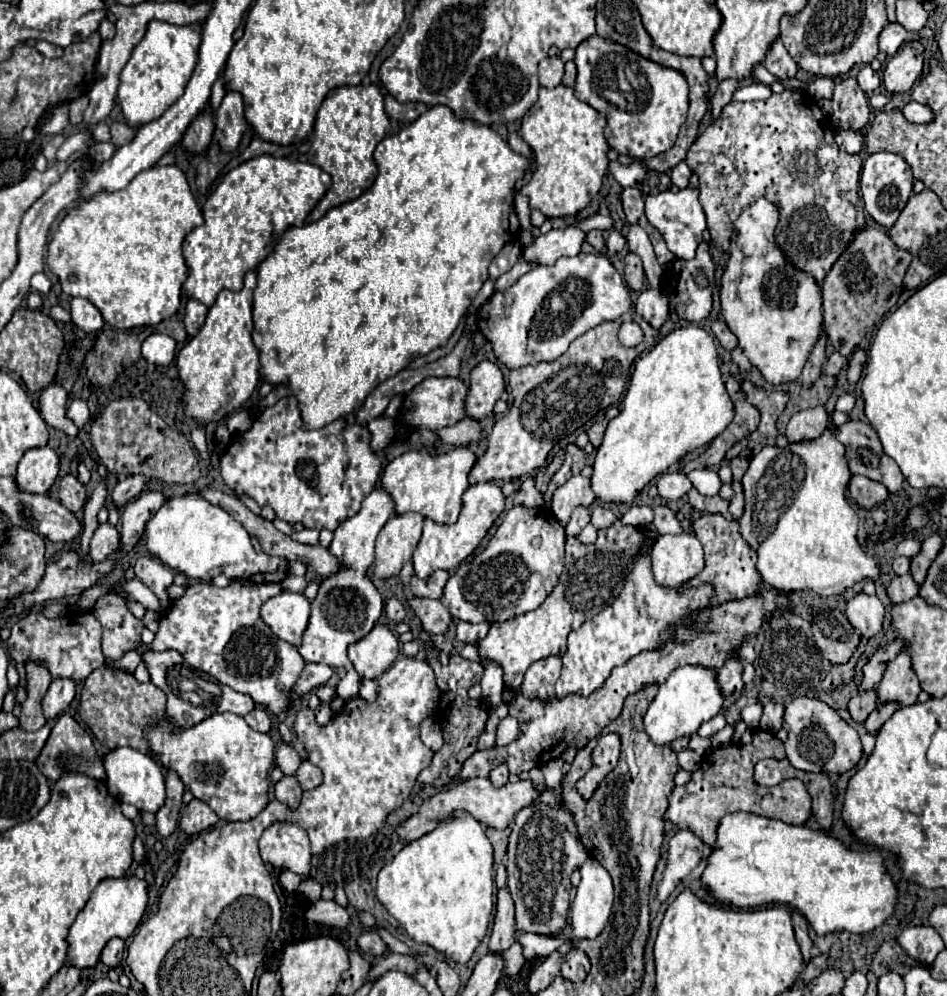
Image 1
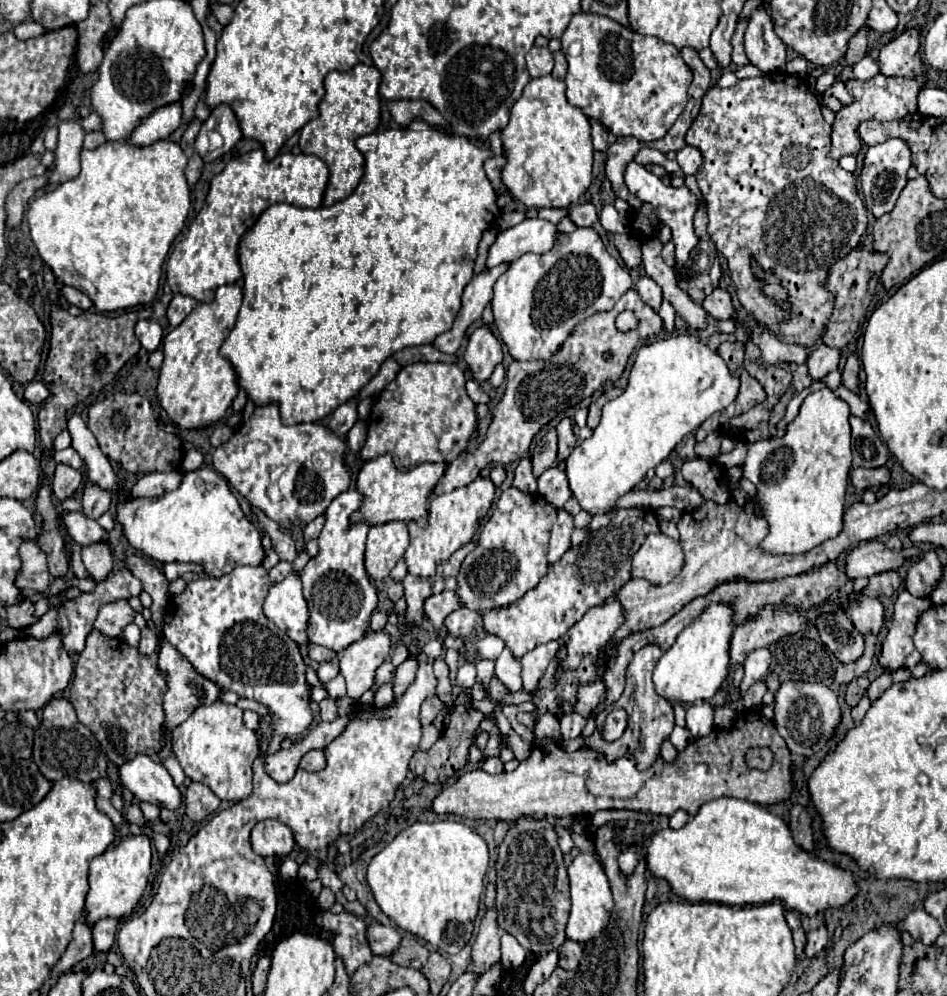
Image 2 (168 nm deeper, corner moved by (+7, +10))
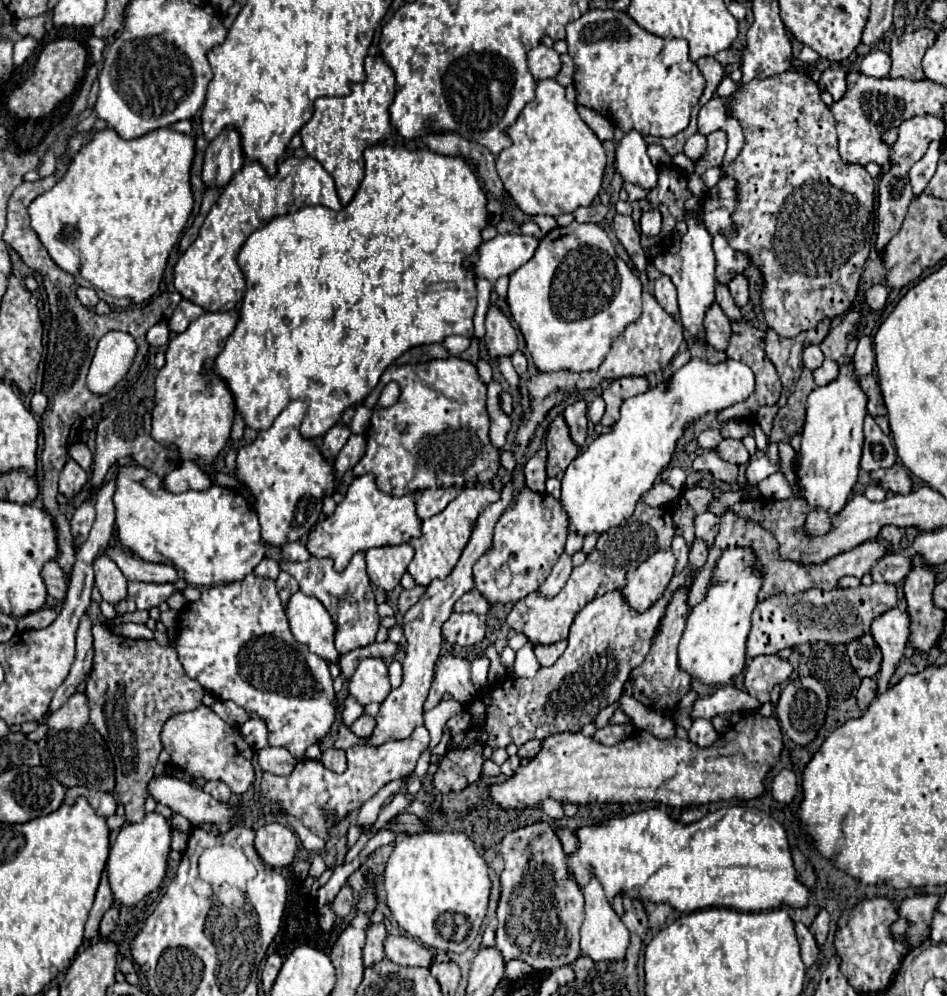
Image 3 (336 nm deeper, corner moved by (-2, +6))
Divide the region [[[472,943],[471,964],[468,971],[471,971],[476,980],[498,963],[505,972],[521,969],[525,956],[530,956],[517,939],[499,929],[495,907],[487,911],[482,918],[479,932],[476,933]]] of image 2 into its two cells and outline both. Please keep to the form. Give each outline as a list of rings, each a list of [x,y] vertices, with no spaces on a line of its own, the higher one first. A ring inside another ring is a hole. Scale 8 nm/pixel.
[[[494,907],[482,918],[479,932],[476,933],[472,942],[471,964],[468,971],[471,971],[476,980],[483,976],[491,966],[500,963],[500,933]]]
[[[501,931],[500,933],[500,952],[500,964],[505,972],[523,968],[521,964],[523,964],[525,956],[530,956],[528,951],[525,951],[525,949],[520,946],[517,939],[505,931]]]

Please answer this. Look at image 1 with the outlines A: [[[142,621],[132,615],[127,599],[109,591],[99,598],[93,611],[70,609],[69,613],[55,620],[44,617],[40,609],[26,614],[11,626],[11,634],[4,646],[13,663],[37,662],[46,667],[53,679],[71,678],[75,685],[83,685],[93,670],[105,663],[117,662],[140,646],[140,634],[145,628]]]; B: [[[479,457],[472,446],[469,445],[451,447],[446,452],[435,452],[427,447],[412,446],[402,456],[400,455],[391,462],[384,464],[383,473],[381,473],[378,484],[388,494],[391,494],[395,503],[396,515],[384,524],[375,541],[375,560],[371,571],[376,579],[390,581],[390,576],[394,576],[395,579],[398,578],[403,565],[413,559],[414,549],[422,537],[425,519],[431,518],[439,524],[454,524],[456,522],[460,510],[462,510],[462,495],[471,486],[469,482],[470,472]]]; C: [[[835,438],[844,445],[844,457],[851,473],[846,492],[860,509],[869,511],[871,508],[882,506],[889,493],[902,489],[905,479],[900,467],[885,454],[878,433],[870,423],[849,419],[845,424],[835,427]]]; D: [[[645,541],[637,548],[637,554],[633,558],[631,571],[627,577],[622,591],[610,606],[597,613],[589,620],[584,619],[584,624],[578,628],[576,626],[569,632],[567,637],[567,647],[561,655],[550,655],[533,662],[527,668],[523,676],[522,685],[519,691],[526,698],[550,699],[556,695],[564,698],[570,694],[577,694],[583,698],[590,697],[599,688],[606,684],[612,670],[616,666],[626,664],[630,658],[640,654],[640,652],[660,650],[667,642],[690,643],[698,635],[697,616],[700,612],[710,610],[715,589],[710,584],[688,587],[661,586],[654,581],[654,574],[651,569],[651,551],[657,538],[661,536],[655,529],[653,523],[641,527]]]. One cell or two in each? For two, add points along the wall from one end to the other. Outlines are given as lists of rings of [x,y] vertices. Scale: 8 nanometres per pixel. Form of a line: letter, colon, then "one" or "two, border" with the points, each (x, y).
A: two, border (93, 611), (92, 613), (102, 629), (100, 649), (105, 662)
B: two, border (396, 514), (406, 511), (418, 511), (425, 518)
C: two, border (851, 475), (861, 474), (879, 481), (887, 489), (888, 493)
D: two, border (561, 655), (560, 671), (554, 683), (555, 694)

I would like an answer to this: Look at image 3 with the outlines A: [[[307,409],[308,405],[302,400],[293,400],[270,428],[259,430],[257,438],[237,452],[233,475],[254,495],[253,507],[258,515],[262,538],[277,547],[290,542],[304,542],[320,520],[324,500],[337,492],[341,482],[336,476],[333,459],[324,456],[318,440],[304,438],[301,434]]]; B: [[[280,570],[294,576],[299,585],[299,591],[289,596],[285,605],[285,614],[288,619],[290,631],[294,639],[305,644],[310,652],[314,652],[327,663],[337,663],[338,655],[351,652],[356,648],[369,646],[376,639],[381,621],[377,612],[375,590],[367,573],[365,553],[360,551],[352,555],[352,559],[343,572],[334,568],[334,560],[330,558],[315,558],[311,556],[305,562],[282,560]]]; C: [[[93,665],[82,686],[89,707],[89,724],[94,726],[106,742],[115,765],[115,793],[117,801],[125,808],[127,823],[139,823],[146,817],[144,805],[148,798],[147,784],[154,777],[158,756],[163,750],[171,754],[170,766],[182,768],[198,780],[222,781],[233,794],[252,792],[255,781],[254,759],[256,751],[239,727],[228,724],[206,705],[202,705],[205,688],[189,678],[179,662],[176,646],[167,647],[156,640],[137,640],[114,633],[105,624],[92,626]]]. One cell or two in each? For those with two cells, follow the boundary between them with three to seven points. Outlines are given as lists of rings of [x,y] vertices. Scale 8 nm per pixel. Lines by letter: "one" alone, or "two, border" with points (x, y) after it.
A: one
B: two, border (298, 591), (315, 597), (330, 616), (334, 626), (333, 644), (339, 653)
C: two, border (201, 705), (189, 711), (174, 714), (163, 725), (159, 734), (163, 749)

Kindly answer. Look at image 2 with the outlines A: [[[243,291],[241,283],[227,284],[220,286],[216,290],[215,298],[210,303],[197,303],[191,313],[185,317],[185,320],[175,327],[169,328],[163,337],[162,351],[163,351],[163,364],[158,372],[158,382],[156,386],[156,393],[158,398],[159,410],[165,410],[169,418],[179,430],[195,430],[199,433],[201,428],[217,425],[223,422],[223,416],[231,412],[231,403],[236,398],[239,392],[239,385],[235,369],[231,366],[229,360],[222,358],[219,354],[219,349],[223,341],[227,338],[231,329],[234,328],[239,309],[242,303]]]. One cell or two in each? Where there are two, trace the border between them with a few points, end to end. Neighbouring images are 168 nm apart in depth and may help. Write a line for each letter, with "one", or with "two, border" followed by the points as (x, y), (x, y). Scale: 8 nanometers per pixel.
A: one

